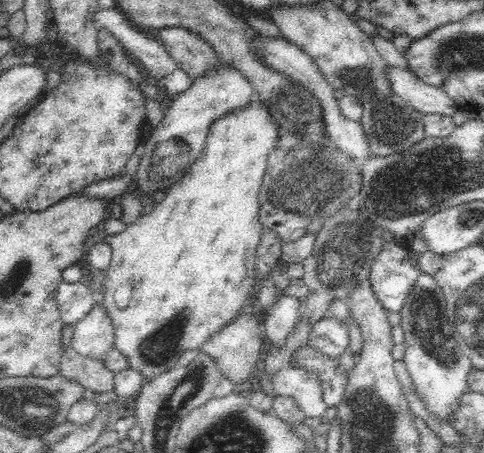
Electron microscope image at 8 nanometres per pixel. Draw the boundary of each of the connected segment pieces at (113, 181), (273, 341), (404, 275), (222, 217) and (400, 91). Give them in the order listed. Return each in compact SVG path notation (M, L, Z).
M141 142L126 163L124 176L92 182L92 184L82 187L78 194L86 198L104 198L113 201L116 196L121 197L124 193L132 191L135 187L135 176L139 162L144 153L145 146Z
M280 296L274 304L268 306L262 312L265 316L262 327L262 335L266 346L274 346L279 349L285 338L294 330L299 321L300 301L294 296Z
M388 238L372 262L368 279L371 282L375 297L388 311L399 312L420 271L409 259L409 253L409 250L399 244L399 240Z
M260 100L250 101L241 109L226 111L212 121L205 138L203 151L196 157L182 178L163 191L151 214L142 215L140 219L128 224L126 229L119 234L108 235L99 232L94 236L97 242L108 243L112 249L112 260L108 270L106 270L104 292L102 292L101 298L102 305L104 305L106 313L114 325L114 346L126 356L129 368L140 371L146 380L156 378L160 372L168 372L174 366L178 366L180 356L186 350L200 349L203 342L222 330L239 314L246 299L252 293L256 278L256 253L264 230L263 224L259 221L259 192L266 172L268 156L272 148L277 146L281 133L278 123L270 117L266 105Z
M388 68L386 77L390 81L393 93L403 98L410 107L423 114L443 114L453 116L458 111L458 104L448 96L444 89L425 84L411 71L396 68Z

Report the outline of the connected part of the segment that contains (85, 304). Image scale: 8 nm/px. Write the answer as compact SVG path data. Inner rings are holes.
M62 280L55 290L55 301L60 311L63 324L71 324L72 327L87 312L92 310L100 295L93 294L88 282L77 281L70 283Z

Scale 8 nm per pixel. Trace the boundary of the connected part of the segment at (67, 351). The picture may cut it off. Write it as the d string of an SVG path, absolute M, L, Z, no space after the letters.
M63 345L59 374L80 383L89 395L114 391L114 373L102 361L82 356L71 346Z

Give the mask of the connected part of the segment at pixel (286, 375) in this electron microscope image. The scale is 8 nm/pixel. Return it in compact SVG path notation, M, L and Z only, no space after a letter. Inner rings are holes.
M290 365L278 370L270 379L275 394L293 398L306 417L321 418L329 408L314 373Z

